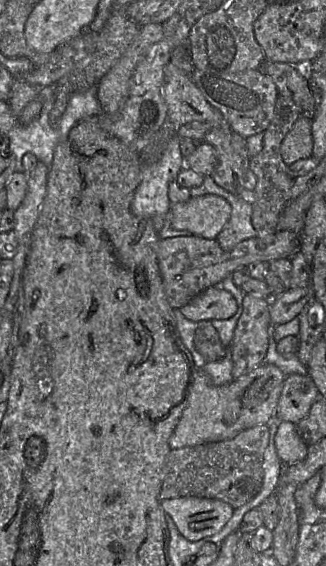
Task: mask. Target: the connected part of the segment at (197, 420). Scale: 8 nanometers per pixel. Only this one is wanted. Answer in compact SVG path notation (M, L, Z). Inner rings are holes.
M263 362L248 374L226 385L215 385L201 368L195 370L188 391L187 405L169 439L171 449L219 442L234 438L240 432L275 419L275 409L285 379L273 364Z

